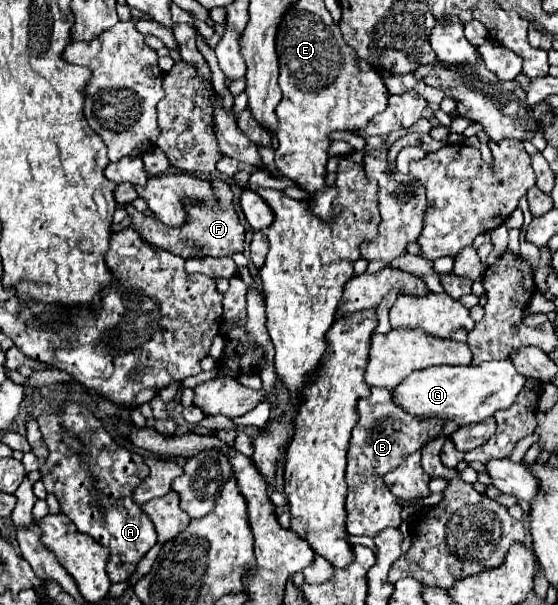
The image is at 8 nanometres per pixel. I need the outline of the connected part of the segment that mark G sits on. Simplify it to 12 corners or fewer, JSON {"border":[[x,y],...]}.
{"border":[[512,361],[428,367],[392,399],[418,417],[472,425],[508,409]]}

